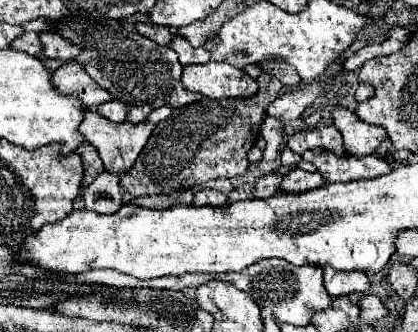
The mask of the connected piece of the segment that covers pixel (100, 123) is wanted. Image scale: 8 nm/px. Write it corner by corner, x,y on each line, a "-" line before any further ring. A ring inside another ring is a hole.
87,109
85,119
83,119
79,131
81,131
83,137
87,137
87,143
91,143
91,145
99,151
99,157
101,157
105,169
107,169
109,173
121,177
121,175
125,175
125,173
129,171
129,167
135,163
137,155
139,155
141,149
145,147
149,135
151,135
151,131
153,131
153,125
151,125
149,121
137,123
137,125
133,125
133,123
129,123
129,121
125,121
125,123
111,123
111,121
103,119
97,111

